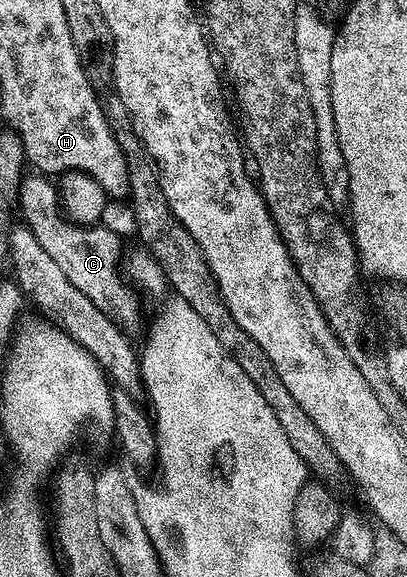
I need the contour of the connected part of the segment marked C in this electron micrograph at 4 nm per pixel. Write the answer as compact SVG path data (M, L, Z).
M23 175L22 184L19 186L16 208L18 212L22 211L21 223L32 230L36 242L40 242L40 246L44 246L48 258L52 258L52 262L56 262L56 266L60 266L64 278L68 278L68 282L72 282L72 286L76 286L76 290L80 290L87 296L105 316L117 322L123 329L130 330L130 327L138 320L138 300L134 297L136 295L135 289L127 283L120 271L120 257L124 252L121 238L110 228L75 224L62 210L60 192L55 181L53 184L50 181L53 179L47 178L45 175L33 175Z

